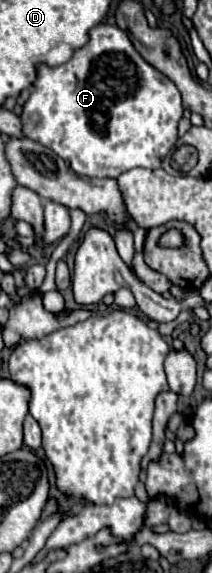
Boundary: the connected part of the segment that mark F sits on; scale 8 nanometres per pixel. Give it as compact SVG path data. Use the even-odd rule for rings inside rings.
M101 23L89 31L89 41L75 49L67 63L59 67L37 65L33 91L23 105L21 129L25 137L49 147L61 159L69 161L77 175L117 179L121 173L135 167L157 169L167 151L177 143L177 123L181 117L183 105L175 83L155 71L155 67L131 47L125 31Z

